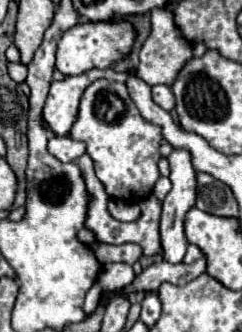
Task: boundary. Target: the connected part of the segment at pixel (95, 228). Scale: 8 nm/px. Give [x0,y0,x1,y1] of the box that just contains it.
[76,154,162,256]

